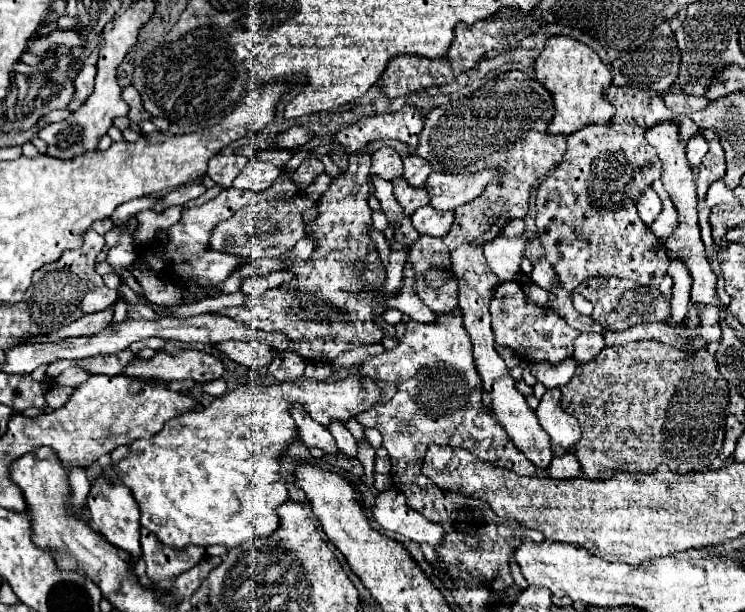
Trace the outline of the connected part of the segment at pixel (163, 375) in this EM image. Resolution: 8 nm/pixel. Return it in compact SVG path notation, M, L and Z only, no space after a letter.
M178 350L174 354L168 352L156 352L152 360L134 358L124 372L128 376L138 376L146 380L184 380L192 378L194 382L210 382L222 376L224 364L210 356L208 352L200 350Z

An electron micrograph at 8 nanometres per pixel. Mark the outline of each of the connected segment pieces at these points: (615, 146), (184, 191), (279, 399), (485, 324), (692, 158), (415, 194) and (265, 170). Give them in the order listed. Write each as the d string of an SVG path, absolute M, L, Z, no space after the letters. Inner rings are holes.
M612 84L608 100L616 108L612 124L586 126L566 136L568 150L562 162L540 182L536 192L534 220L538 236L546 250L546 260L560 282L556 290L550 290L548 306L562 318L574 310L574 290L586 278L596 278L598 274L628 278L636 284L634 296L644 296L644 288L648 288L645 286L656 288L670 264L660 240L640 220L634 202L662 174L658 154L646 142L644 132L674 114L650 90L618 88ZM572 226L578 226L582 236L574 236Z
M190 184L190 186L184 186L184 188L176 188L176 190L168 192L164 198L158 198L158 202L154 204L152 210L160 214L170 206L184 206L188 200L198 198L204 192L206 192L206 188L202 184Z
M358 374L336 382L302 380L274 386L244 384L226 396L214 398L214 402L200 412L184 412L174 416L152 438L134 440L130 446L116 448L110 458L120 474L120 480L132 490L140 506L140 524L152 530L162 544L174 548L186 548L186 544L204 548L222 544L226 548L234 548L252 538L266 538L280 528L276 508L286 502L288 490L282 474L278 472L278 460L286 454L288 446L298 440L298 428L290 418L290 408L294 404L302 404L312 420L328 428L334 420L346 424L358 412L384 404L390 400L390 396L394 396L394 392L394 384L374 382Z
M458 246L458 248L454 248L454 252L450 252L450 266L452 266L454 278L458 280L458 308L462 312L464 328L468 330L472 346L474 346L476 370L482 378L484 390L492 398L490 404L492 404L494 416L496 416L498 424L502 424L502 428L508 432L510 440L520 448L520 452L536 468L546 470L550 466L550 460L554 458L552 448L550 448L550 438L546 436L546 432L538 424L538 418L530 410L530 406L526 404L524 396L516 390L514 378L510 376L504 360L494 350L494 336L492 336L492 328L490 328L488 306L490 306L490 300L494 296L494 288L498 288L500 280L498 280L498 276L494 276L494 272L490 272L486 258L482 254L482 246Z
M700 132L694 134L694 136L688 140L688 144L686 144L686 156L688 156L688 162L690 162L694 168L698 168L706 152L708 152L708 144L706 144L704 136L702 136Z
M396 178L392 184L394 184L394 196L404 206L406 216L410 216L416 208L428 204L428 190L426 188L410 188L406 184L406 180L402 180L402 178Z
M252 158L246 168L236 176L234 180L234 188L242 188L242 190L254 190L254 192L262 192L266 190L278 176L282 174L282 170L270 162L260 162L256 158Z

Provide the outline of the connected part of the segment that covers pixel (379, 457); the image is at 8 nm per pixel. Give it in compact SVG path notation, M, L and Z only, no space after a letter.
M386 448L376 450L376 472L386 472L390 474L390 462L388 462L388 452Z

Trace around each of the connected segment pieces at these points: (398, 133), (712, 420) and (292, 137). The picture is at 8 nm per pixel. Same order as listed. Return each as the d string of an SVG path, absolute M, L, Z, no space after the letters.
M404 106L400 112L394 112L394 114L382 114L382 116L370 116L370 118L364 118L352 126L346 126L342 128L336 136L334 136L334 144L336 148L332 148L328 152L328 156L334 160L334 164L338 164L339 168L346 168L348 166L348 158L350 154L362 150L366 144L374 142L374 140L382 140L382 138L392 138L392 140L400 140L404 144L408 144L408 154L416 154L416 148L418 148L418 138L420 138L420 132L422 132L422 116L420 112L414 108L414 106Z
M654 340L626 346L604 348L606 352L596 360L578 364L572 380L560 388L562 410L572 414L582 428L576 458L584 476L602 480L618 472L654 472L660 464L670 466L674 474L708 470L724 442L724 410L728 404L728 382L720 376L714 354L700 350L694 358L688 358L680 350Z
M294 126L284 134L278 134L278 146L280 148L298 148L310 140L310 132L302 126Z

